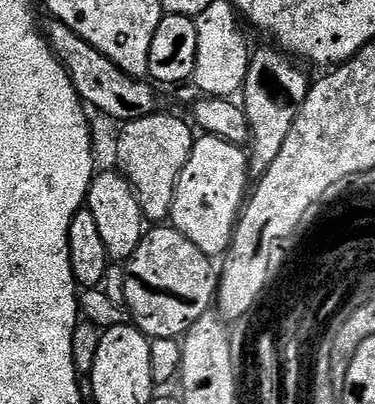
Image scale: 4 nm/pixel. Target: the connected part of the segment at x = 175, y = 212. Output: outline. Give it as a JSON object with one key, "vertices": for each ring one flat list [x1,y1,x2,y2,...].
{"vertices":[[200,136,192,143,190,160,182,168,174,192,170,222,194,248,202,248,204,254,223,256,228,252,250,190,249,161,249,155,241,147,221,138]]}

